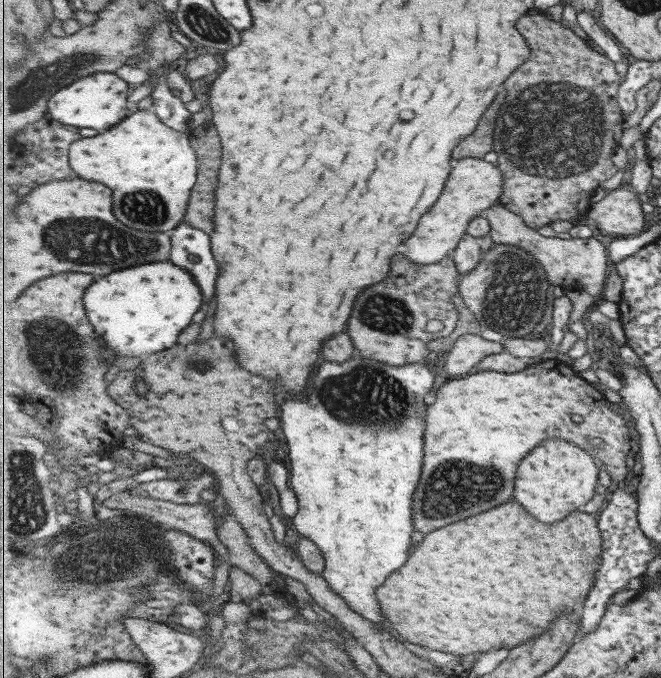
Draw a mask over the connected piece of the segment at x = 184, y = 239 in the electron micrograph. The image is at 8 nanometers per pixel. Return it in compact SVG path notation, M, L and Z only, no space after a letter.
M183 222L175 230L171 242L171 260L177 262L177 266L185 266L187 270L193 270L193 274L197 274L197 280L205 290L205 302L209 302L219 278L219 266L211 252L211 236Z

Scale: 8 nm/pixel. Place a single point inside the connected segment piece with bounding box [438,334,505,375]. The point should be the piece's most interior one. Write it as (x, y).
(470, 349)

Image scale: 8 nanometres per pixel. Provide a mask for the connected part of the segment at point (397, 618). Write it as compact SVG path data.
M505 502L497 508L491 508L491 510L483 512L483 514L471 516L467 520L457 521L455 524L435 529L435 531L426 534L425 540L409 556L409 562L403 568L398 568L392 575L387 576L387 581L377 589L377 600L379 600L379 607L383 610L385 620L399 635L405 636L408 642L419 646L427 646L427 649L433 648L435 651L441 650L441 652L446 653L453 652L453 654L461 654L461 656L471 658L472 656L467 656L467 654L487 652L495 646L503 646L503 644L505 646L519 646L519 644L523 644L523 640L527 642L533 636L543 634L545 630L549 630L549 624L561 614L561 610L573 608L579 600L583 600L583 604L585 604L595 581L597 581L603 544L604 535L600 529L599 519L594 514L575 510L568 517L563 518L562 521L557 521L555 524L545 524L545 522L541 522L541 519L531 516L531 513L519 502Z

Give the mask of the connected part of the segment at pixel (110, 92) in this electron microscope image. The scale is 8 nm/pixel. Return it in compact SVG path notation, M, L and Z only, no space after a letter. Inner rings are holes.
M97 72L73 82L65 90L57 92L49 100L49 112L55 120L59 120L63 124L71 124L77 128L107 130L107 128L119 124L123 118L127 118L127 114L131 114L130 105L127 102L130 92L129 83L125 82L116 72Z

